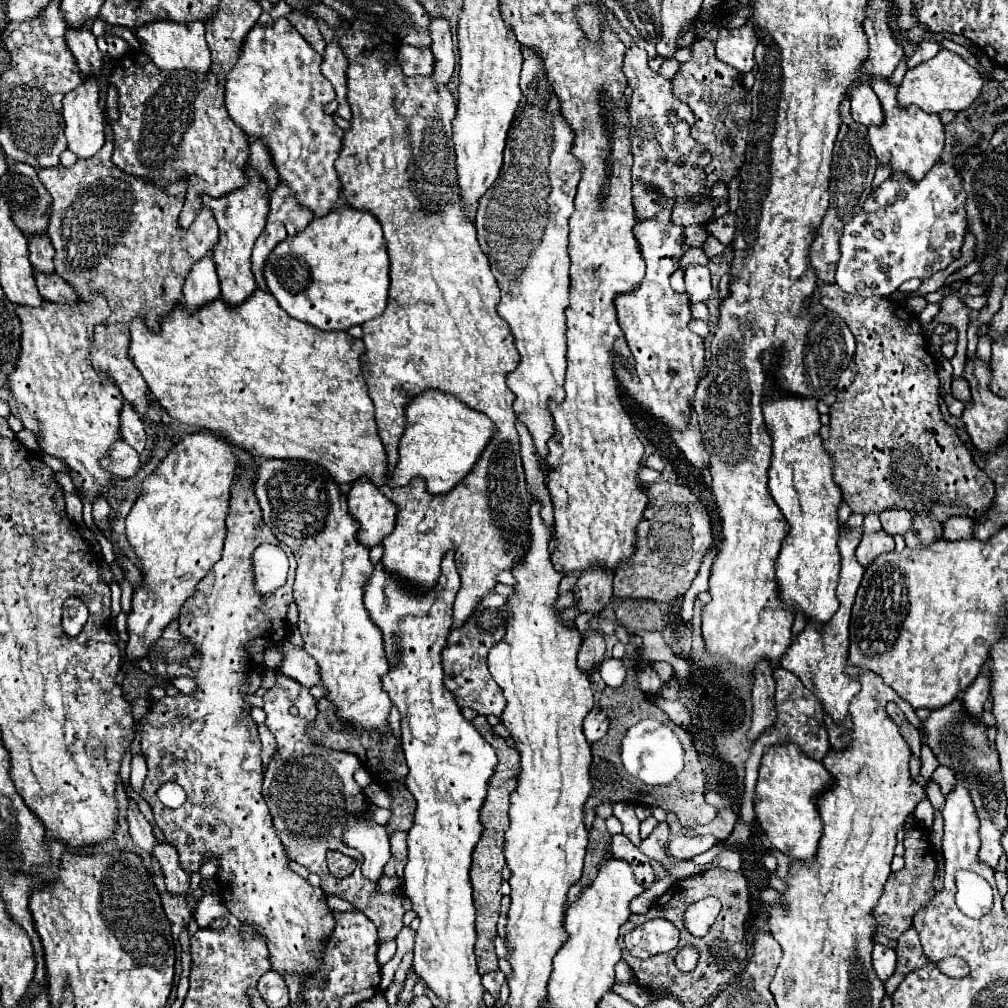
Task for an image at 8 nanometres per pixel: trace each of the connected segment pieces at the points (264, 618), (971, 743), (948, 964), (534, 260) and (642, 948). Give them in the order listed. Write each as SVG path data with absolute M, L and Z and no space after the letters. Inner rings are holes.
M247 459L247 461L243 463L241 471L239 471L239 477L237 477L233 489L231 489L231 511L229 511L229 517L227 517L227 529L229 529L229 533L227 533L227 539L225 539L223 555L221 555L221 559L211 567L211 571L199 581L195 595L191 595L191 597L185 601L185 605L181 607L181 615L179 615L179 623L181 623L181 625L179 625L179 633L181 633L183 637L187 637L187 639L191 641L191 645L201 653L201 667L199 667L199 671L197 671L197 675L195 675L197 691L195 691L193 695L163 697L163 699L159 699L159 701L153 701L153 705L151 705L151 709L149 709L149 713L147 713L147 721L145 721L145 725L141 727L141 751L143 751L143 755L147 757L147 767L149 767L147 777L145 777L145 783L143 783L141 797L149 803L153 815L155 815L155 823L157 823L157 827L163 831L165 839L171 841L171 843L175 845L175 849L177 849L177 853L179 853L179 865L181 865L181 869L183 869L187 875L197 873L197 871L201 869L201 865L205 863L205 853L211 853L211 861L217 861L217 865L219 865L215 877L217 877L217 885L219 885L221 899L223 899L225 907L229 909L229 913L235 915L241 923L253 927L253 931L257 931L261 937L265 935L265 943L267 943L267 949L269 949L269 957L271 957L271 967L273 967L273 971L277 971L277 973L293 973L297 979L305 979L305 977L307 977L307 975L309 975L309 973L321 963L321 953L323 953L323 947L325 947L325 939L329 937L329 931L333 931L333 913L331 913L331 909L329 909L327 903L325 903L325 895L323 895L321 887L313 887L313 885L309 885L303 877L299 877L297 873L293 873L293 871L289 869L289 857L287 857L287 851L285 851L283 843L281 843L281 841L277 839L277 835L275 835L275 827L273 827L273 821L271 821L271 815L269 815L267 803L265 803L265 799L263 799L263 795L261 795L261 779L263 779L261 741L259 741L259 733L257 733L257 723L255 723L253 717L251 717L251 709L253 709L253 707L245 701L245 695L253 695L253 693L261 687L261 679L263 679L263 673L265 673L265 663L263 663L263 653L265 653L265 649L279 645L279 643L287 637L287 633L289 633L289 627L287 627L287 609L289 609L289 605L293 603L295 559L293 559L291 549L289 549L285 543L281 543L281 541L269 531L269 527L263 523L263 519L261 519L261 507L259 507L257 497L255 497L255 493L253 493L253 485L255 485L255 469L253 469L253 461ZM261 543L273 543L273 545L281 547L281 549L287 553L287 557L289 557L289 575L287 575L287 583L281 585L277 591L271 591L269 595L259 595L259 593L255 591L255 587L253 587L253 577L255 577L255 573L253 573L253 549L257 549ZM225 597L227 597L231 603L219 603L219 599L225 599ZM169 781L181 785L183 791L187 793L187 801L185 801L185 805L181 805L179 809L165 807L165 805L159 801L159 797L157 797L157 789L159 789L163 783L169 783Z
M957 697L949 705L931 711L931 715L921 721L919 731L921 731L921 741L931 747L939 765L945 765L953 773L961 773L965 777L975 811L981 821L979 859L989 863L995 869L999 857L1003 855L1001 837L1007 831L1007 817L1005 817L1007 801L1005 801L1005 787L1003 787L1003 777L1001 777L999 755L997 755L995 745L989 745L987 725L975 719L973 715L969 715L963 707L963 699Z
M948 957L938 963L940 971L953 978L965 977L969 974L969 967L958 957Z
M523 47L523 71L521 71L521 91L523 99L513 117L513 125L507 135L505 145L505 161L497 183L489 187L489 191L481 197L481 207L477 211L477 241L481 251L489 259L489 267L497 279L501 299L497 303L497 313L503 317L515 337L515 345L521 355L521 363L513 375L509 375L507 385L515 393L515 415L529 429L533 437L533 445L537 451L537 459L541 469L545 471L545 453L547 441L555 433L553 415L549 411L549 401L561 403L565 399L563 381L565 381L565 315L567 295L569 295L569 255L567 255L567 237L569 227L567 221L575 211L573 199L577 193L577 185L581 181L583 165L571 153L575 131L561 115L561 105L557 95L553 95L553 87L543 75L545 67L535 55L535 49Z
M653 919L628 932L624 936L625 947L639 959L649 959L659 953L667 953L677 947L679 931L665 919Z

